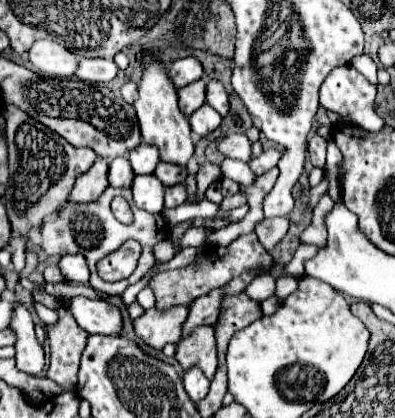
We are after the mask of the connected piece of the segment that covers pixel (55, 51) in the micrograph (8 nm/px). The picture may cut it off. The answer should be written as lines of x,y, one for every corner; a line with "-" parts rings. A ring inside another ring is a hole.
40,40
28,52
34,68
46,78
70,78
78,68
78,58
58,42

